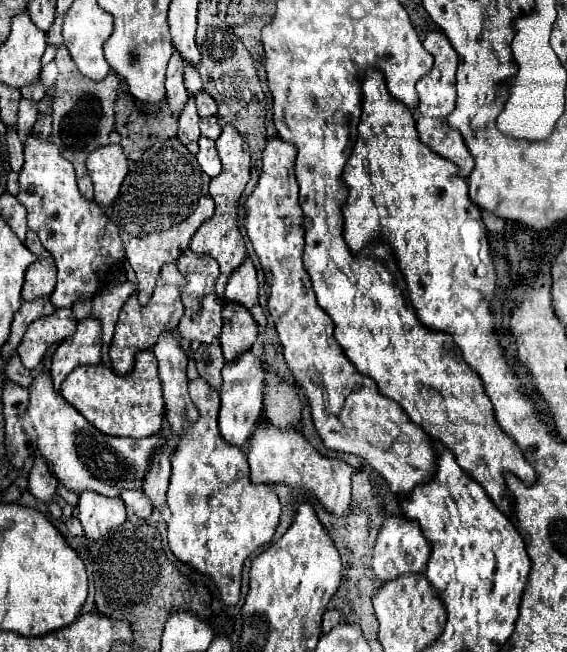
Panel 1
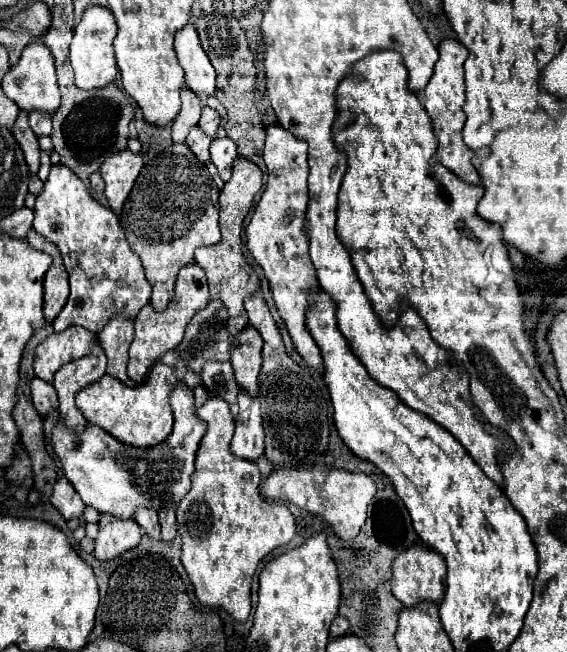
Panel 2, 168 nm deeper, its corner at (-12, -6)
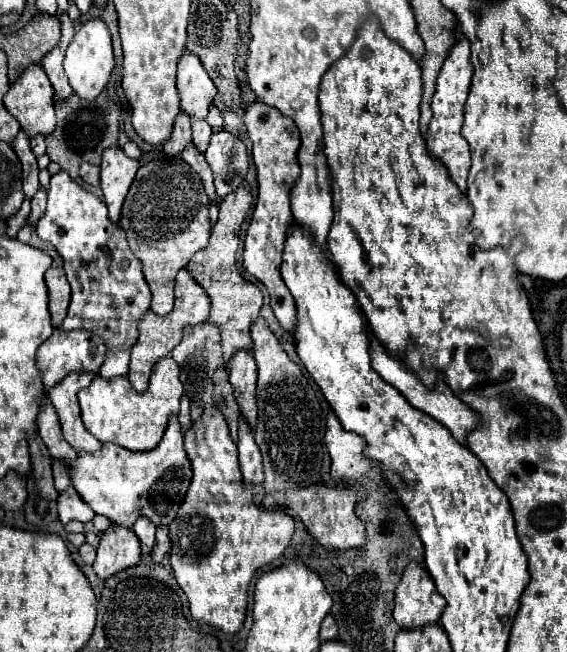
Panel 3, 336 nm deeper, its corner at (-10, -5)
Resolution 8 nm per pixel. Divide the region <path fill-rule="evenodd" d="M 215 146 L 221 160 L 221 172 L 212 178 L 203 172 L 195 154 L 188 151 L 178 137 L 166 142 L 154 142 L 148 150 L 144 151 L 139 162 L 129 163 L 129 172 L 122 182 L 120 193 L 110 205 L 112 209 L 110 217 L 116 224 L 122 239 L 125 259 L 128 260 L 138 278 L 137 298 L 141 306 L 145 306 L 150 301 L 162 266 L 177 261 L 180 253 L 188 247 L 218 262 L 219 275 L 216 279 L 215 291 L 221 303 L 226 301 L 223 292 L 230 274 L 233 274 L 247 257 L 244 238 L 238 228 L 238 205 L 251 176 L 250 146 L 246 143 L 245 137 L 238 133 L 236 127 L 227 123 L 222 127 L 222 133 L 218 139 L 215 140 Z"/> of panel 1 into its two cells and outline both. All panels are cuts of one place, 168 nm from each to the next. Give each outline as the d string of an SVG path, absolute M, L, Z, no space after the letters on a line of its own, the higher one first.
M227 123L226 126L222 127L222 133L218 139L215 140L215 146L221 160L221 172L212 177L209 184L209 193L214 199L215 212L200 225L200 228L192 236L189 248L197 253L208 255L218 262L219 275L216 279L215 291L221 303L225 303L226 299L223 292L228 278L247 257L244 238L240 233L240 228L238 228L238 205L240 196L242 196L251 176L251 151L245 137L238 133L233 124Z
M178 137L166 142L154 142L139 162L129 163L129 172L122 182L120 193L111 203L112 222L116 224L122 239L125 251L125 259L130 263L138 278L138 303L145 306L154 291L157 278L164 264L177 261L183 250L189 247L192 236L200 228L200 225L208 220L215 212L215 203L209 193L210 176L203 172L200 163L186 145L182 144Z

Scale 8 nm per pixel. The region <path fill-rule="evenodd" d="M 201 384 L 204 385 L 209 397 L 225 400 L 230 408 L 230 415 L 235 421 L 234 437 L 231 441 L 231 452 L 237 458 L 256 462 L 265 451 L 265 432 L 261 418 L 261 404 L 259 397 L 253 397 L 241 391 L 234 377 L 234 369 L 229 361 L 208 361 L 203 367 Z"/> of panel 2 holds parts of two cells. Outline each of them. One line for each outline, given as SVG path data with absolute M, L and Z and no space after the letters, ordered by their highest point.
M208 361L203 367L201 379L209 397L218 397L227 402L230 415L235 421L239 412L237 397L241 389L235 380L232 364L229 361Z
M241 391L237 397L239 412L235 420L231 452L237 458L256 462L265 451L265 432L259 397Z

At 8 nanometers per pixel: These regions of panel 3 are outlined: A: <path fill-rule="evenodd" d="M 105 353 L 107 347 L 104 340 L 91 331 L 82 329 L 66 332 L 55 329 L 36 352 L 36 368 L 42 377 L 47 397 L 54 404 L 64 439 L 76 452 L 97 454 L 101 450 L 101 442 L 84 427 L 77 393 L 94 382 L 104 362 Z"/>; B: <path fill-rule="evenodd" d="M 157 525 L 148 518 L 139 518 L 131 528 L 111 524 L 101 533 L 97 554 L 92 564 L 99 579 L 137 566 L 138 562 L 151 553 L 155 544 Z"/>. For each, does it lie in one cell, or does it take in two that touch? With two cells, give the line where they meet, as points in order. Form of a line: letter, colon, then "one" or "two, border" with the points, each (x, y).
A: two, border (97, 375), (86, 370), (74, 370), (46, 391)
B: two, border (131, 528), (130, 530), (137, 537), (143, 555)

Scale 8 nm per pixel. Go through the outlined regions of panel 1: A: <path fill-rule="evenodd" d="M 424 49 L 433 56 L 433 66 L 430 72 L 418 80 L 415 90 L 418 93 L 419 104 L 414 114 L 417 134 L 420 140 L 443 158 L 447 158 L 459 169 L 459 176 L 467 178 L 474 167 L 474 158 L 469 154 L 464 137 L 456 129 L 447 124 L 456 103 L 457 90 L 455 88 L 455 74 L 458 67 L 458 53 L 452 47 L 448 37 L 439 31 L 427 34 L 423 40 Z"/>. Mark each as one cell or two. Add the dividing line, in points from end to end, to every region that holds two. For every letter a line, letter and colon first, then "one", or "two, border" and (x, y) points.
A: one

